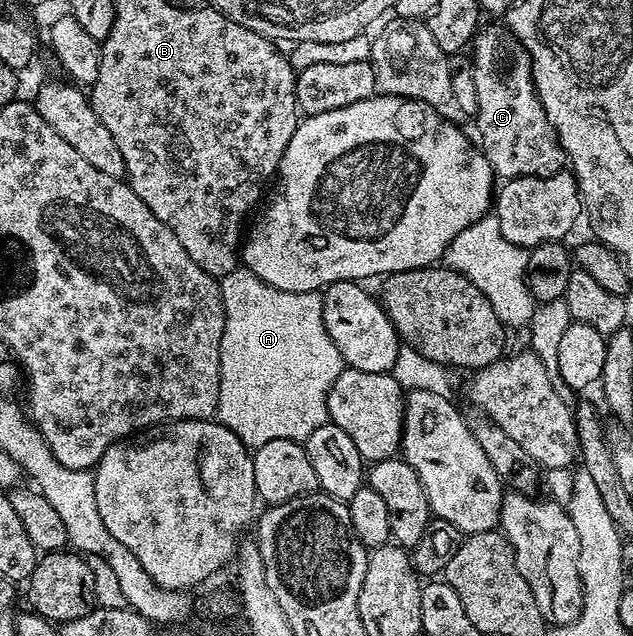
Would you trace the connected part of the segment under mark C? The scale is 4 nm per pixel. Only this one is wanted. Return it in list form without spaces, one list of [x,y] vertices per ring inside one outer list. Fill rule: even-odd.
[[[479,27],[477,36],[472,41],[472,52],[474,48],[474,100],[478,103],[478,136],[482,139],[480,143],[481,151],[486,153],[486,160],[490,164],[495,177],[503,181],[515,180],[521,176],[554,176],[557,172],[563,171],[567,167],[566,152],[558,142],[558,136],[554,133],[554,127],[550,124],[550,119],[546,117],[546,107],[538,100],[538,91],[534,88],[534,74],[532,71],[532,61],[525,51],[518,52],[520,44],[517,39],[512,38],[511,33],[505,27],[486,28]]]

